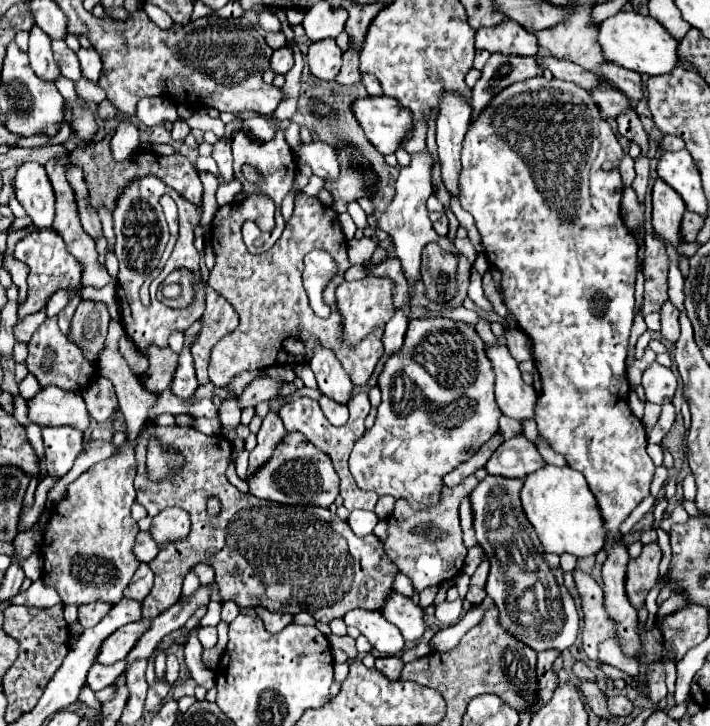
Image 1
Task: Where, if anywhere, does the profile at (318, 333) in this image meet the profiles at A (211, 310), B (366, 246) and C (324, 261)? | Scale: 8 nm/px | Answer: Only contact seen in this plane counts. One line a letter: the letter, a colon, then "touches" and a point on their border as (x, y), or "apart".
A: touches (224, 335)
B: touches (347, 254)
C: touches (324, 287)

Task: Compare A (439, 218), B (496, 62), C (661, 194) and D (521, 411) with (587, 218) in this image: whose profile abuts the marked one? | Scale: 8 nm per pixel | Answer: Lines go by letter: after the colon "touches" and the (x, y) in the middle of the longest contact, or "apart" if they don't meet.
A: apart
B: touches (502, 89)
C: apart
D: touches (535, 405)

